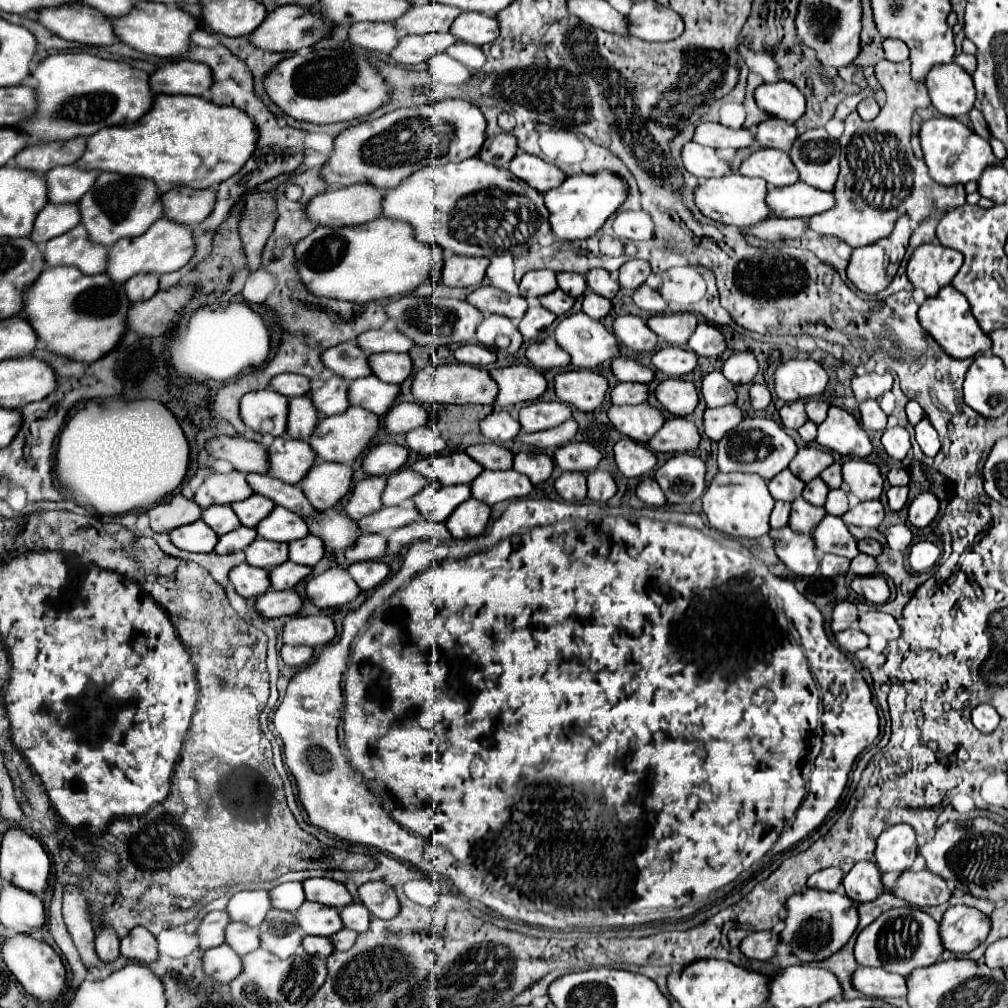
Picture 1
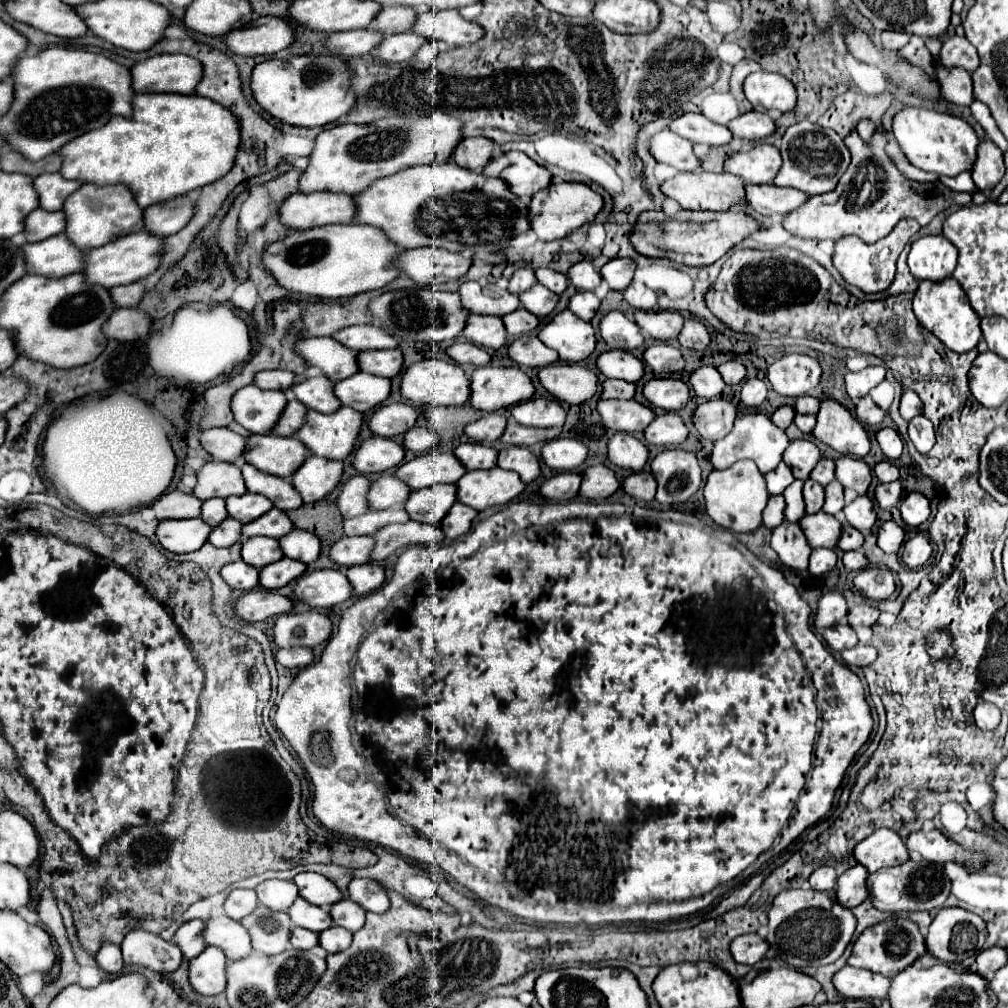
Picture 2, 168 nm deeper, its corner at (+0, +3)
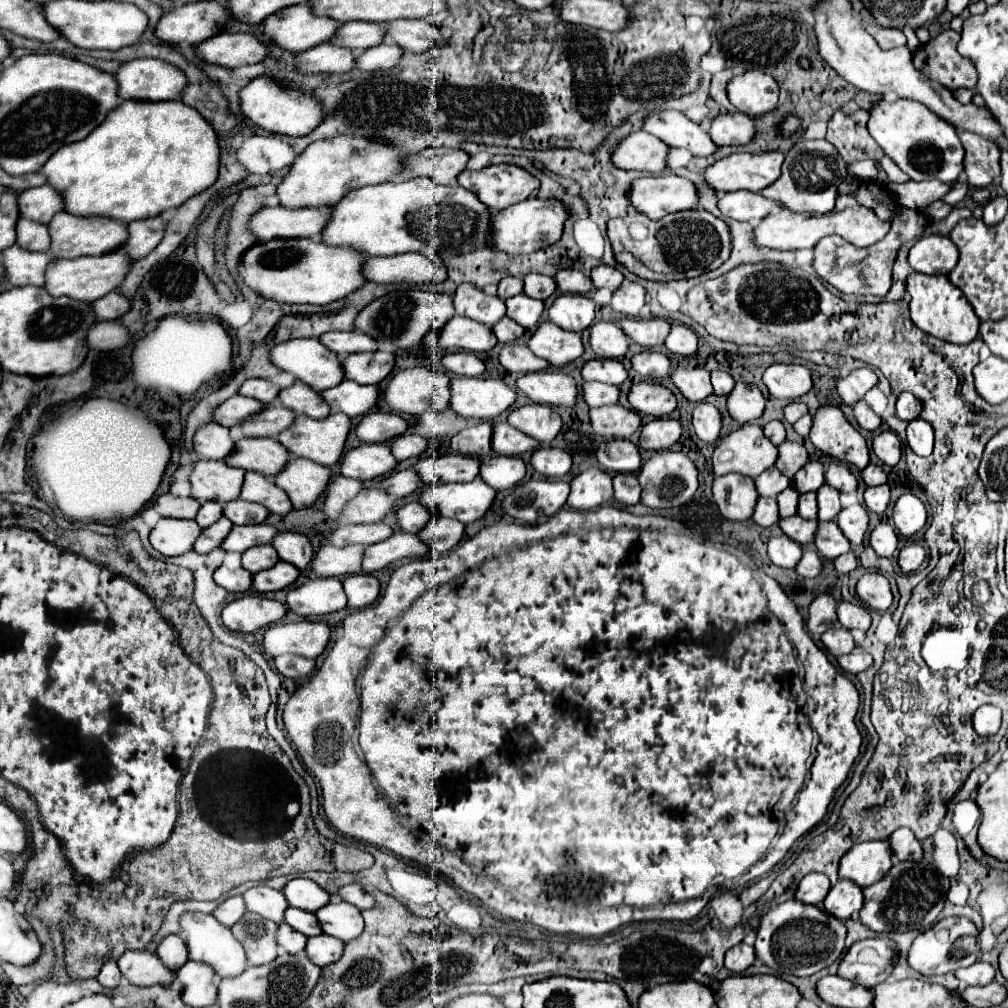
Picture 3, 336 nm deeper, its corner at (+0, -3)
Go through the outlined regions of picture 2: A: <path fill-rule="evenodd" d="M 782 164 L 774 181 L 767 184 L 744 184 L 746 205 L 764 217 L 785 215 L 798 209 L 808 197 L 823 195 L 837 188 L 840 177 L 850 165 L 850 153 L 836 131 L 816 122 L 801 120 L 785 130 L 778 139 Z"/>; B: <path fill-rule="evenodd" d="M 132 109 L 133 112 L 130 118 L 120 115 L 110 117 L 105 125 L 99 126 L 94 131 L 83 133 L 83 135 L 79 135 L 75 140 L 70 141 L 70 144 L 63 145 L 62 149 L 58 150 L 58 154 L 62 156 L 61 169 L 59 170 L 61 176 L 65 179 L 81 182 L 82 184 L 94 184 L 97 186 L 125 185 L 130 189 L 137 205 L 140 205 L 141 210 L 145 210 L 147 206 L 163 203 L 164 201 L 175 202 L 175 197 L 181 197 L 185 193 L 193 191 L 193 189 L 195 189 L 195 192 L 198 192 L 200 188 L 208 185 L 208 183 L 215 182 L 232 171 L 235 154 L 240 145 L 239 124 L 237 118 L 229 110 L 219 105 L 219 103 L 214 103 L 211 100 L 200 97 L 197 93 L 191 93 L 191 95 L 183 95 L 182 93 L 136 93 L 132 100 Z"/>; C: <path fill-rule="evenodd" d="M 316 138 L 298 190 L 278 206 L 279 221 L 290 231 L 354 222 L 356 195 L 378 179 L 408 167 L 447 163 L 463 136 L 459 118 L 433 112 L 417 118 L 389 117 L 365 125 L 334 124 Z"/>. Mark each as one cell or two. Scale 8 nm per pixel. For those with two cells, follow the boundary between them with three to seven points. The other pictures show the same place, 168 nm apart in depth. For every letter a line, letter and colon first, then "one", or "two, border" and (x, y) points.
A: two, border (772, 181), (779, 186), (788, 186), (801, 190), (808, 196)
B: one
C: two, border (297, 191), (329, 190), (332, 192), (344, 192), (354, 198)

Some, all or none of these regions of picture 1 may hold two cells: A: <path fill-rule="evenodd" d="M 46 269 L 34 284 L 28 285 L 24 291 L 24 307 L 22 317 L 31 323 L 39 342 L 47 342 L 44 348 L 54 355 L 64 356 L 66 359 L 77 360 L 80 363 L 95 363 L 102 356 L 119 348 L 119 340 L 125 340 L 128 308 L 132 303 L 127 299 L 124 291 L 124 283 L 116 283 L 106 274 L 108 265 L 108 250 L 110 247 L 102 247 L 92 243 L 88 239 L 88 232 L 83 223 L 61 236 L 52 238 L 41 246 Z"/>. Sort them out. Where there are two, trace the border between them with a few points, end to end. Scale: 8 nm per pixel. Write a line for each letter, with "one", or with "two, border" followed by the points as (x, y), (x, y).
A: two, border (47, 266), (67, 265), (75, 266), (80, 271), (88, 274), (105, 273)

